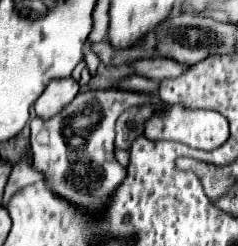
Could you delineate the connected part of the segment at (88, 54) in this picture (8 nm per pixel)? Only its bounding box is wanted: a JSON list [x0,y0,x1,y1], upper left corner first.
[85,41,99,77]

